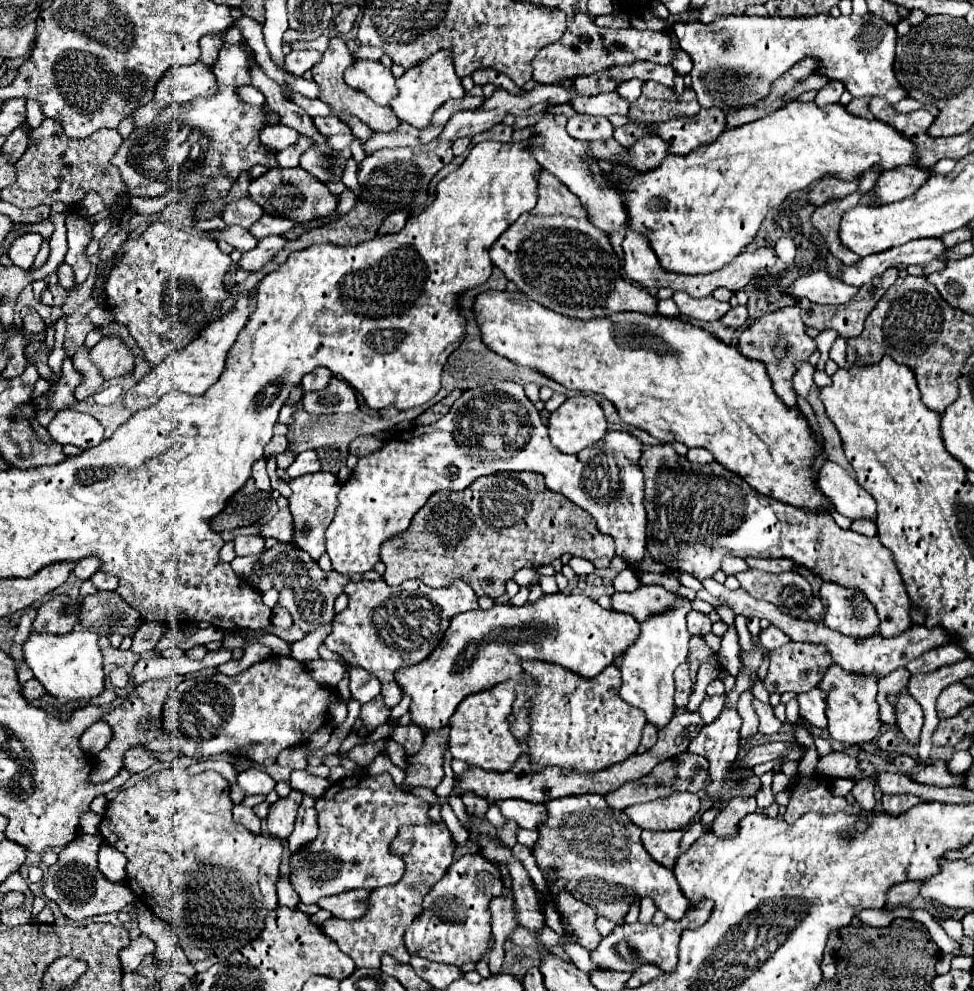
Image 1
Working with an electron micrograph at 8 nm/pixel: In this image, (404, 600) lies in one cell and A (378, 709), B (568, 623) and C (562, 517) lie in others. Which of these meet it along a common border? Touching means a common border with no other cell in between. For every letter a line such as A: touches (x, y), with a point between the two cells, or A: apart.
A: touches (384, 701)
B: touches (431, 651)
C: touches (428, 585)

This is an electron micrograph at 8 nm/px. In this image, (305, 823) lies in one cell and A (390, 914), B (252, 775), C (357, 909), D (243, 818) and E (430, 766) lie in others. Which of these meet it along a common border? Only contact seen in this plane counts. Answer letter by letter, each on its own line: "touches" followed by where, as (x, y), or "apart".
A: apart
B: apart
C: apart
D: apart
E: apart

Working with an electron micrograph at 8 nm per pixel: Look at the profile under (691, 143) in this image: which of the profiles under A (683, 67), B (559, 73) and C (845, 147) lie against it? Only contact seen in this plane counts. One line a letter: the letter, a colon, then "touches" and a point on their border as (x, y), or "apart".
A: apart
B: apart
C: touches (697, 147)

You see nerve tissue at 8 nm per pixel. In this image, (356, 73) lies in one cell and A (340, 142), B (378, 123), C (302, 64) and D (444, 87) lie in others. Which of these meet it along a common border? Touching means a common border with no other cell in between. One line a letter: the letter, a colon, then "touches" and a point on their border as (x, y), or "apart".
A: apart
B: touches (358, 90)
C: apart
D: touches (395, 93)

